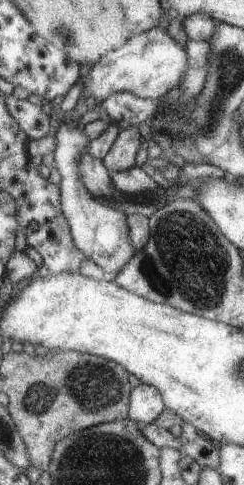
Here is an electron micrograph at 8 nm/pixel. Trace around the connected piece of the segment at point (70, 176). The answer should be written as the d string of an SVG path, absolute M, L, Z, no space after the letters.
M70 110L61 115L56 132L56 149L53 152L54 164L61 175L59 186L61 205L67 218L74 244L111 277L115 277L135 255L125 212L113 208L105 201L96 198L86 187L80 172L80 161L88 151L90 137L85 133L77 119L82 117L77 111Z

